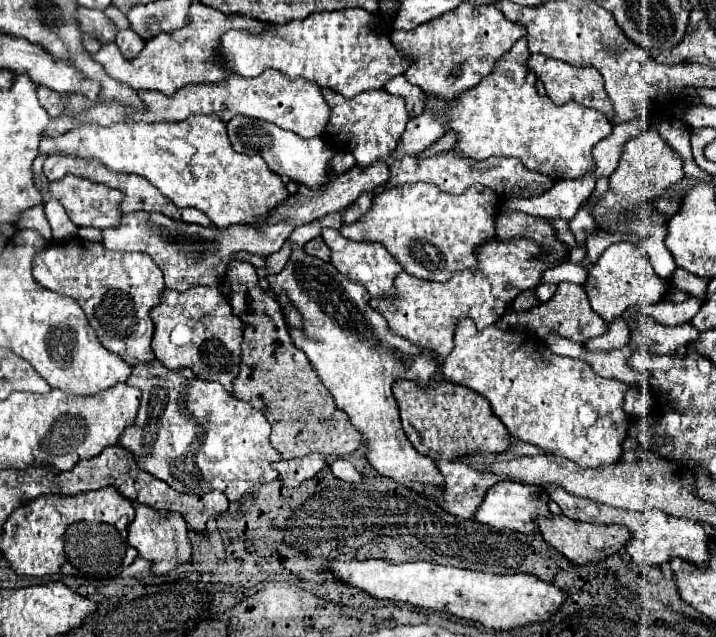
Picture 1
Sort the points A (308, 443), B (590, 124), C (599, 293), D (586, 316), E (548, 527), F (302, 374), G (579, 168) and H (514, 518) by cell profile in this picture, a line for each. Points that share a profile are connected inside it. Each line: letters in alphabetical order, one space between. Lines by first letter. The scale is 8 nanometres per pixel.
A F
B G
C
D
E
H

